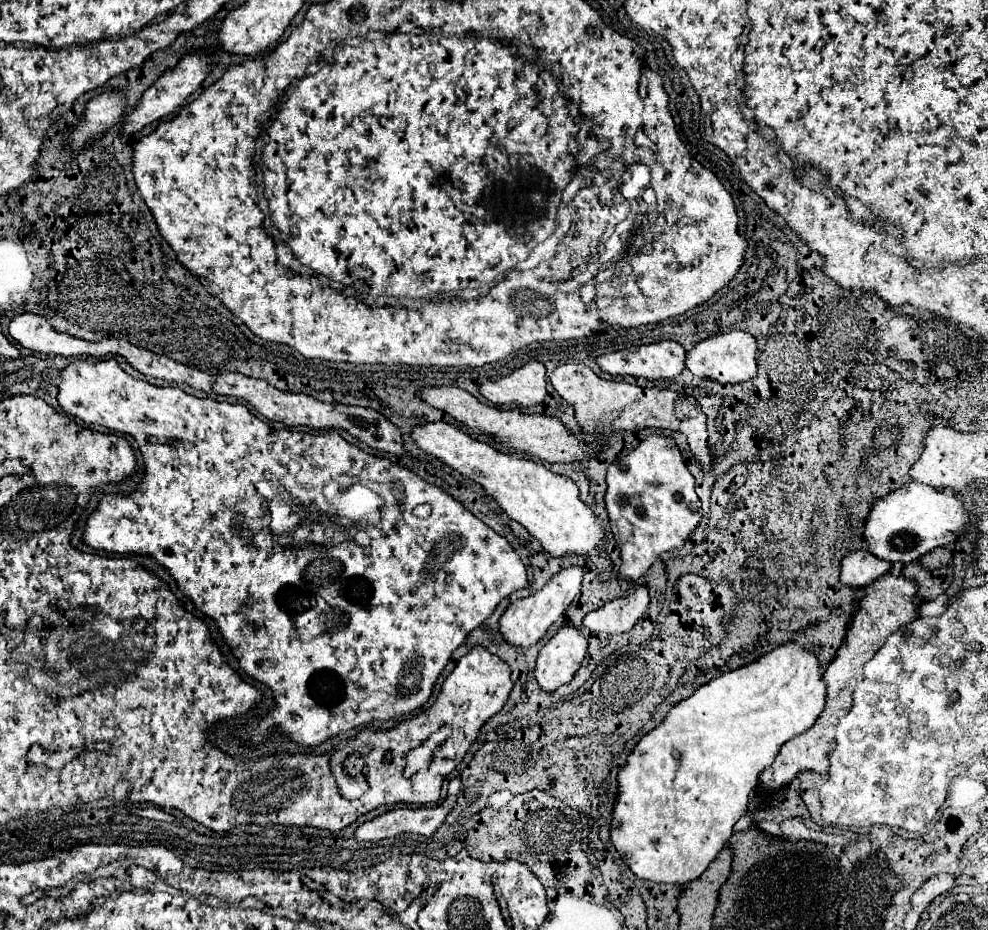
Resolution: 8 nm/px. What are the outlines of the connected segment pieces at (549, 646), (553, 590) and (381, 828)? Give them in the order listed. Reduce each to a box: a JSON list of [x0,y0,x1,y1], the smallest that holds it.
[[535,626,587,692],[499,566,583,648],[355,778,461,842]]

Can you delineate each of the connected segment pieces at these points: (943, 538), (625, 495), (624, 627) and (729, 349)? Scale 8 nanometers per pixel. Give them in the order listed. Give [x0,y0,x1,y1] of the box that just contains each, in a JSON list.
[[863,482,971,564],[605,434,703,590],[583,586,649,634],[685,330,757,384]]

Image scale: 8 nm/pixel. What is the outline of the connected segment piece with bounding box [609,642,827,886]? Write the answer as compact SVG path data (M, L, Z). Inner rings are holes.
M785 642L779 644L777 648L773 648L771 652L763 654L761 658L757 658L755 662L741 666L737 670L725 672L721 676L717 676L715 680L707 682L705 686L699 686L689 698L681 700L679 704L675 704L669 714L665 716L665 720L653 728L651 732L647 732L631 750L631 754L627 756L625 766L619 770L617 774L617 802L613 806L613 818L611 818L611 830L609 830L609 840L613 844L613 848L619 852L621 860L629 866L629 870L641 878L641 880L651 880L657 884L675 884L675 886L685 886L693 880L697 880L705 868L715 860L715 856L719 854L719 850L727 844L727 840L733 834L733 826L735 822L745 814L747 804L749 804L749 796L751 792L755 792L757 782L759 782L759 774L773 764L781 744L785 744L789 738L803 734L805 730L809 730L811 724L815 724L815 720L819 718L819 714L825 708L825 680L821 674L821 666L819 660L813 652L809 652L807 648L795 644L795 642Z

